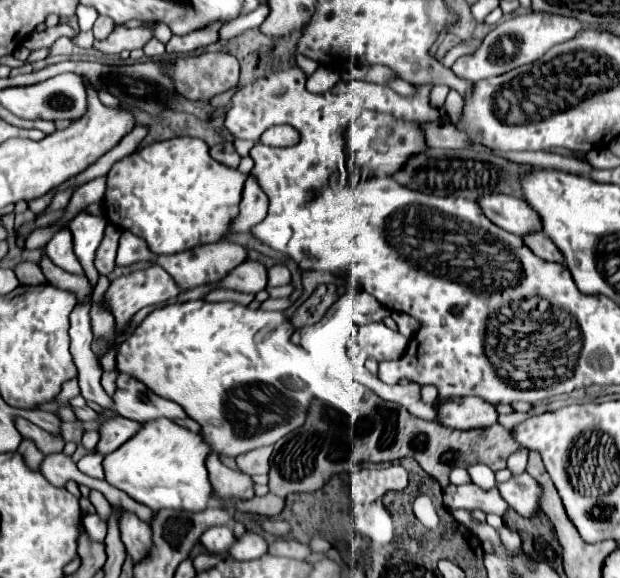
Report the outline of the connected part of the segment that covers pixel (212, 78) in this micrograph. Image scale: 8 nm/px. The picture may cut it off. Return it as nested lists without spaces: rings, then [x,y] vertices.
[[[204,52],[194,58],[164,60],[172,62],[170,74],[176,76],[178,92],[190,100],[208,100],[238,84],[240,64],[232,54]]]

